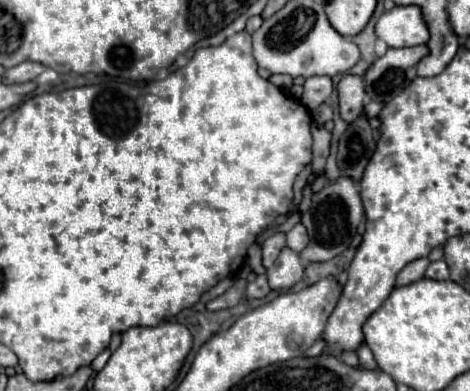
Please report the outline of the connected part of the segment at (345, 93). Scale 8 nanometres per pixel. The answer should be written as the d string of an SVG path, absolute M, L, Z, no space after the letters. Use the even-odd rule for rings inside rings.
M343 76L339 86L339 114L345 122L353 122L363 112L363 100L365 100L365 86L361 76Z

